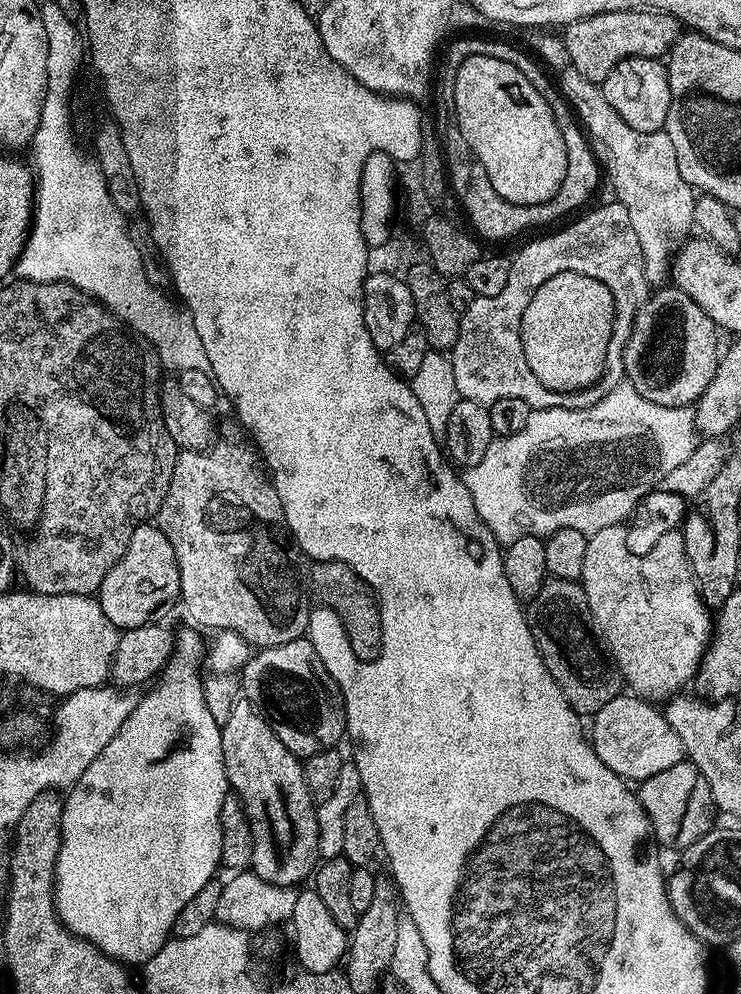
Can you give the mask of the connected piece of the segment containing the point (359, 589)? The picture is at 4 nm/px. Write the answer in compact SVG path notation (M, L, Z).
M317 560L307 569L306 583L310 589L310 596L319 607L329 608L342 622L348 635L350 646L358 660L375 660L380 655L380 647L384 645L384 631L382 630L382 614L380 602L372 587L346 562L337 560Z

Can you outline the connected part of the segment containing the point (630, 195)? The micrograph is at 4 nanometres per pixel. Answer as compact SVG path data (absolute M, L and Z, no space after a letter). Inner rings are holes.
M566 64L563 67L560 72L560 84L558 80L559 89L581 122L596 159L604 169L607 183L609 180L614 190L615 201L621 204L629 215L630 226L637 235L636 245L641 259L640 267L646 274L648 284L654 288L661 287L669 279L677 244L691 233L689 230L693 229L694 206L697 199L695 189L679 173L678 158L675 157L674 144L668 132L663 129L656 132L635 130L623 121L614 110L614 106L606 101L603 89L599 85L582 78L582 74L571 65Z

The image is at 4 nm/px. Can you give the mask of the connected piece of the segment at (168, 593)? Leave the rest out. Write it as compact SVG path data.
M145 522L128 537L130 546L126 546L126 554L102 578L98 593L102 614L110 618L117 630L157 623L180 595L178 562L174 558L174 546L170 546L170 538L166 538L164 531L155 523Z

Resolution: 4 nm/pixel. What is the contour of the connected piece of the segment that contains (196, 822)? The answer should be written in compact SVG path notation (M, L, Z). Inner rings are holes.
M199 631L184 632L175 637L171 664L165 667L158 679L151 685L145 696L141 695L136 702L136 709L122 722L122 730L110 738L106 750L86 766L86 774L78 778L78 782L67 789L63 797L64 809L62 810L62 826L60 827L60 849L56 858L56 883L54 885L54 899L56 901L56 913L60 920L66 925L75 936L81 936L84 940L89 940L97 948L101 948L107 956L113 960L119 960L125 966L143 966L151 956L158 954L158 950L172 936L174 918L202 890L202 886L209 884L217 875L216 868L221 867L220 855L222 854L222 802L229 792L228 775L224 769L224 759L222 758L222 727L218 722L214 722L214 717L206 707L206 698L202 698L201 669L198 661L205 655L206 640Z

